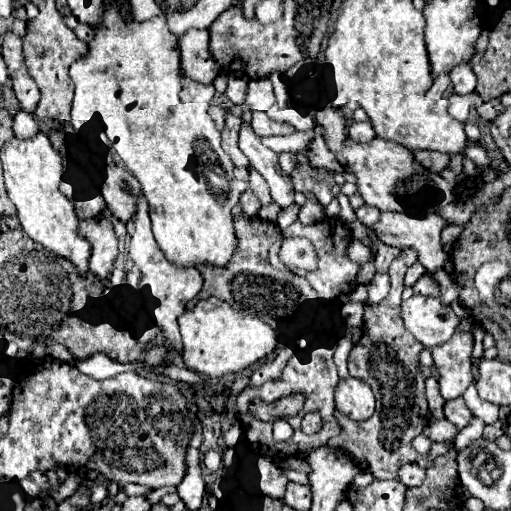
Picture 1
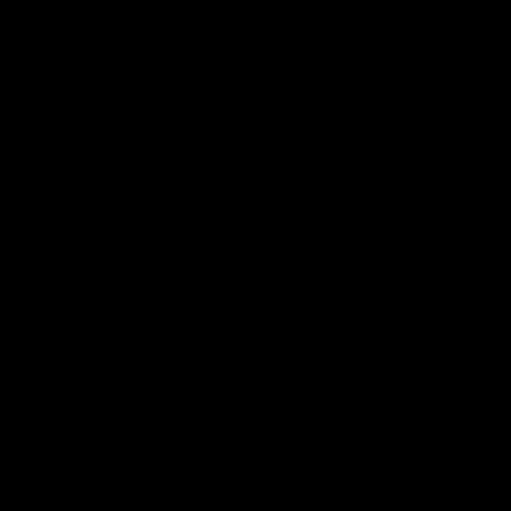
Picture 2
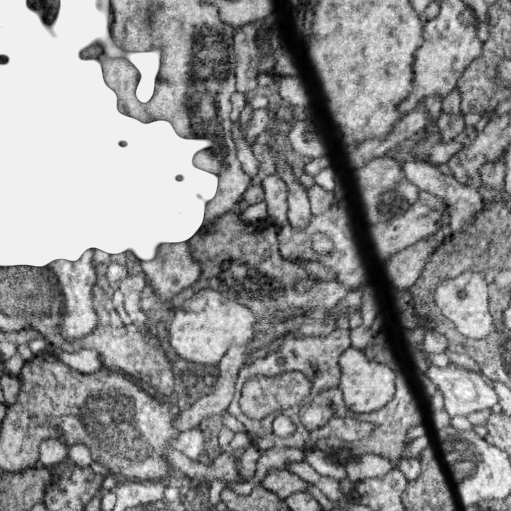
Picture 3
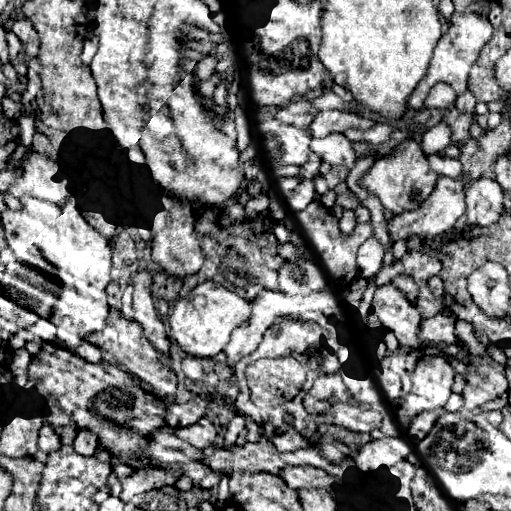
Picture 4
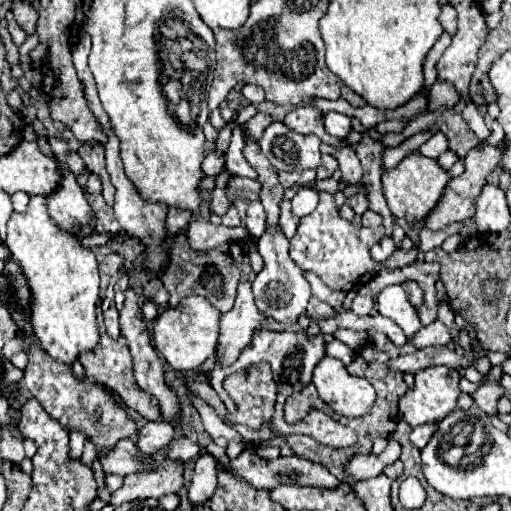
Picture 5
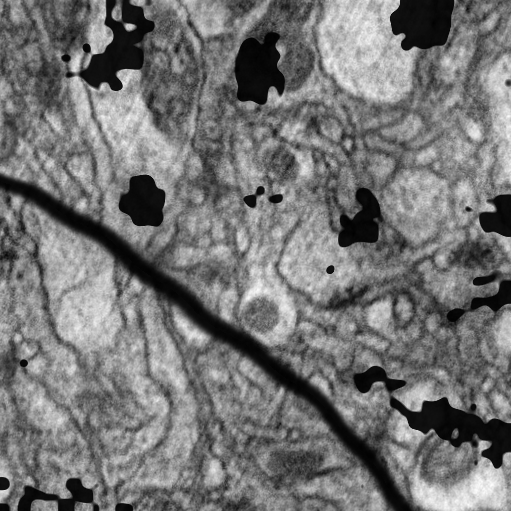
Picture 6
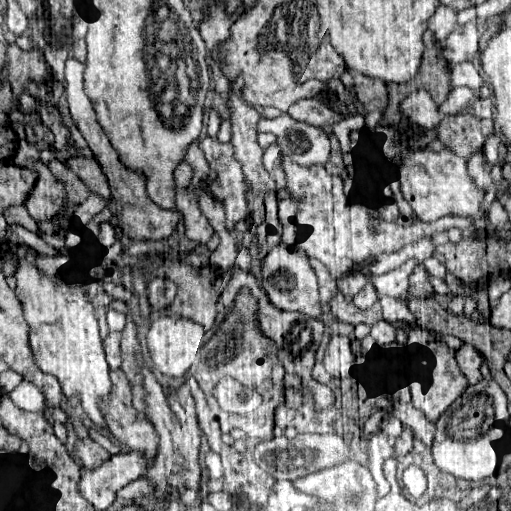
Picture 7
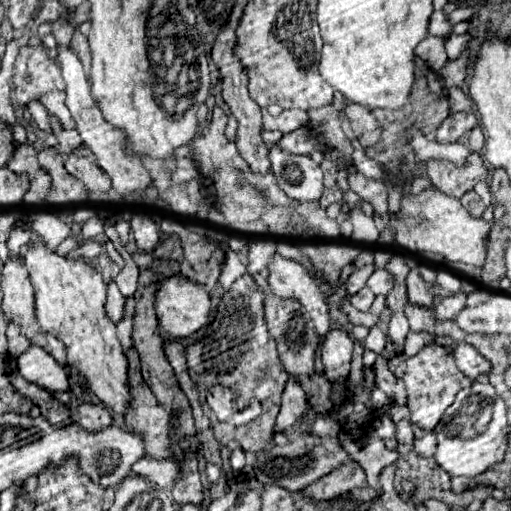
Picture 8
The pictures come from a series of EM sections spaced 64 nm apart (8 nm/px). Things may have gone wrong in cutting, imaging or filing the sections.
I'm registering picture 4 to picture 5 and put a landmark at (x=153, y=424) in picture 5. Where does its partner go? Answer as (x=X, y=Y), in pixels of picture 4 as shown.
(x=171, y=410)

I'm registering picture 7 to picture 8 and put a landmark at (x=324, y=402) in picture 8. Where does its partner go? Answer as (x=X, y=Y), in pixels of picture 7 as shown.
(x=327, y=397)

